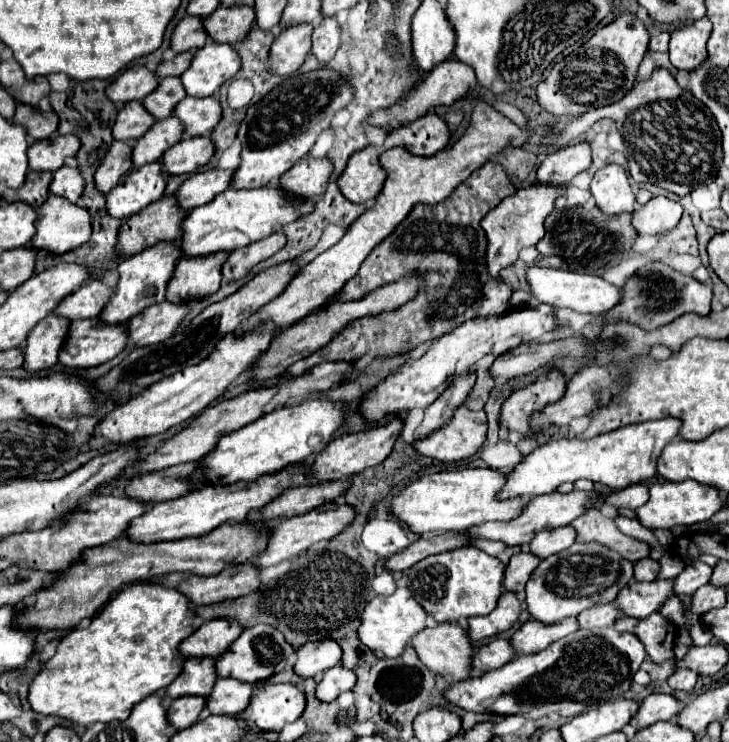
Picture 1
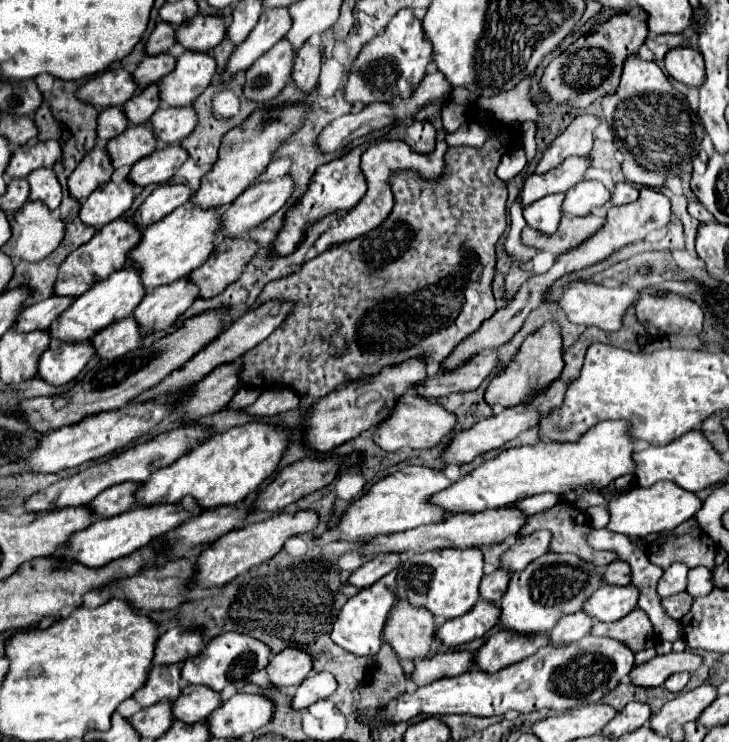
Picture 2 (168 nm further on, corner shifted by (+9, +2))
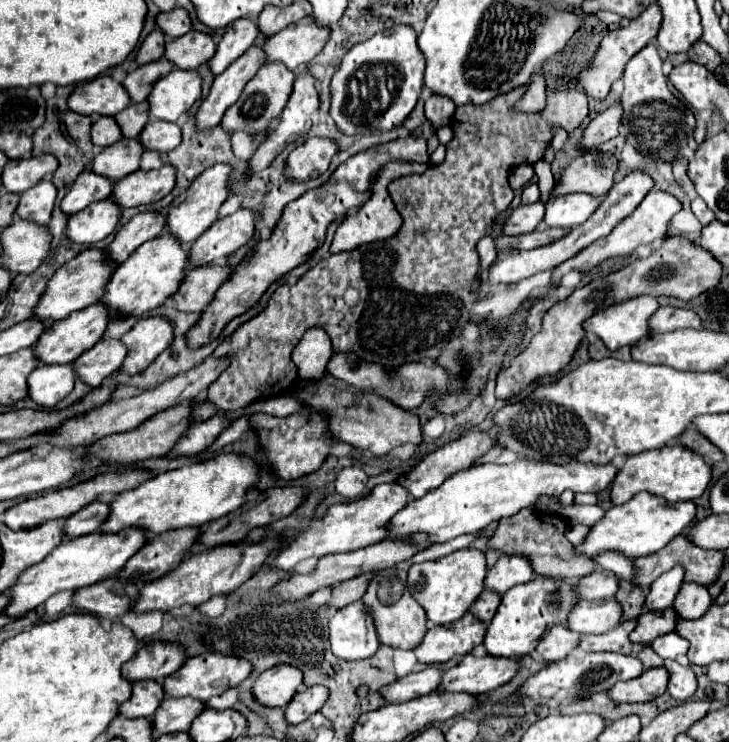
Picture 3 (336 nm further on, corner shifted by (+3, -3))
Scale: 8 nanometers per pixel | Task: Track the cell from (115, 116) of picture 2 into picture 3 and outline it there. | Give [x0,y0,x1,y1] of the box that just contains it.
[92,117,122,147]

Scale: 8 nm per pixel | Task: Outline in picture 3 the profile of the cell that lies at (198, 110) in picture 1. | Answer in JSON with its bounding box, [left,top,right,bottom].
[138,119,180,153]

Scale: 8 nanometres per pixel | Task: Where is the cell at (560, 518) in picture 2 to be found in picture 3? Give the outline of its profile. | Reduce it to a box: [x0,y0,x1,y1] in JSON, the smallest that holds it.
[488,509,596,579]

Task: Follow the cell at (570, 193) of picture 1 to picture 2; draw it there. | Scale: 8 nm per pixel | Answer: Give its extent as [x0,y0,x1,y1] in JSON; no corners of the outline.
[524,196,562,232]

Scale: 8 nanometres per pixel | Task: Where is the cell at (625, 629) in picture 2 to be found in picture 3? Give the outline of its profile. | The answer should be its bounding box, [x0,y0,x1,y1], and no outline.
[580,619,644,653]

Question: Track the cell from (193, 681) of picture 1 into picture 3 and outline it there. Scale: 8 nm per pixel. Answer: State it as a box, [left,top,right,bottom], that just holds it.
[120,681,164,717]

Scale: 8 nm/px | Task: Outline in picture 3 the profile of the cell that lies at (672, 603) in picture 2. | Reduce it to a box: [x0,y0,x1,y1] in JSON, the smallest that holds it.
[630,607,678,645]

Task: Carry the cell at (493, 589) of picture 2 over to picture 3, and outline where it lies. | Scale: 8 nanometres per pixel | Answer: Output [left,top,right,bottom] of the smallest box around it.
[470,589,500,623]

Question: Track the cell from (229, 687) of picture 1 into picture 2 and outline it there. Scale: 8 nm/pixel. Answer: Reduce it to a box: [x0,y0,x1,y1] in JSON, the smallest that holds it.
[172,686,222,724]

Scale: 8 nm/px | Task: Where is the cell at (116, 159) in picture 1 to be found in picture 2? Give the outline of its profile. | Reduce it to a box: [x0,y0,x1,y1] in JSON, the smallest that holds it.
[68,150,114,202]

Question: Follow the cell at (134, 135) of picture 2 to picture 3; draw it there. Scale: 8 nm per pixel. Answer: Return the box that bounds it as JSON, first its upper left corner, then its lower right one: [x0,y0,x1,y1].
[90,137,146,181]

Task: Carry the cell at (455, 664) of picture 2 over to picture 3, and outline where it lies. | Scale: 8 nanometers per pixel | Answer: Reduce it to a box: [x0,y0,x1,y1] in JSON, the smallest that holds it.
[382,665,440,703]

